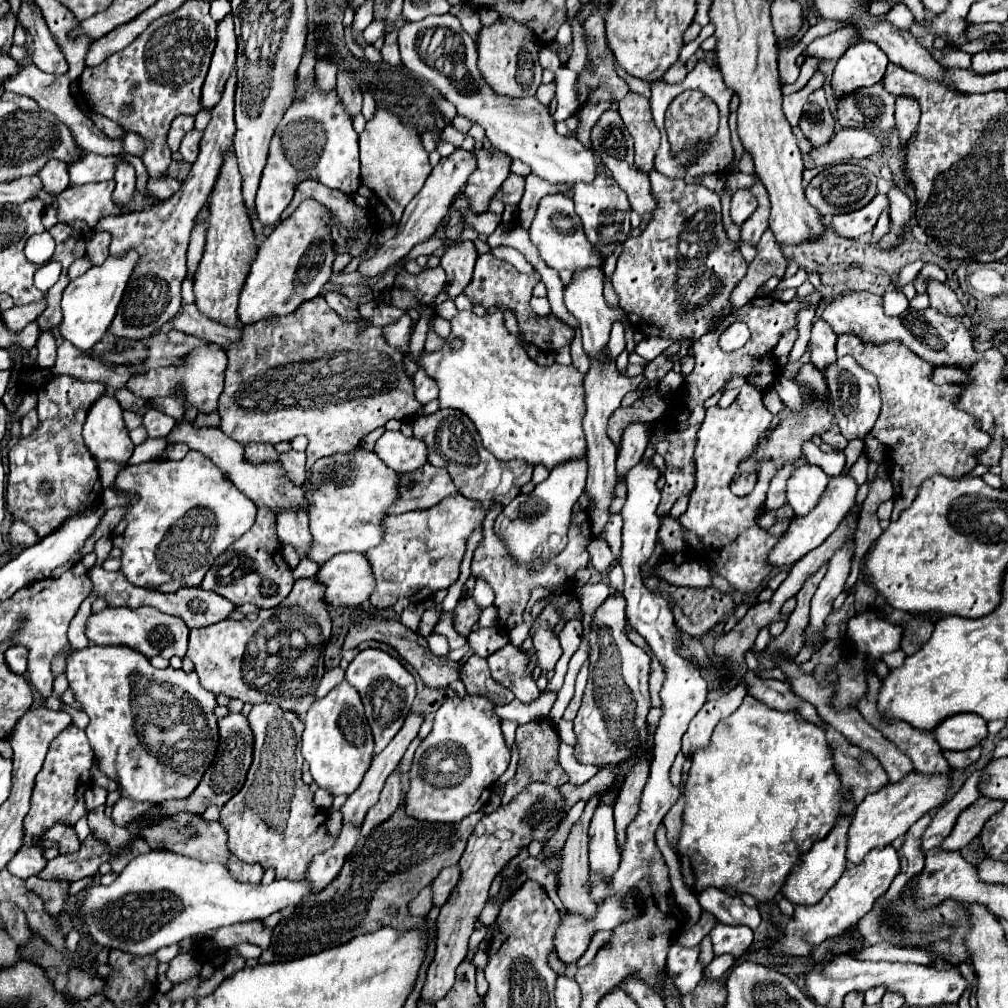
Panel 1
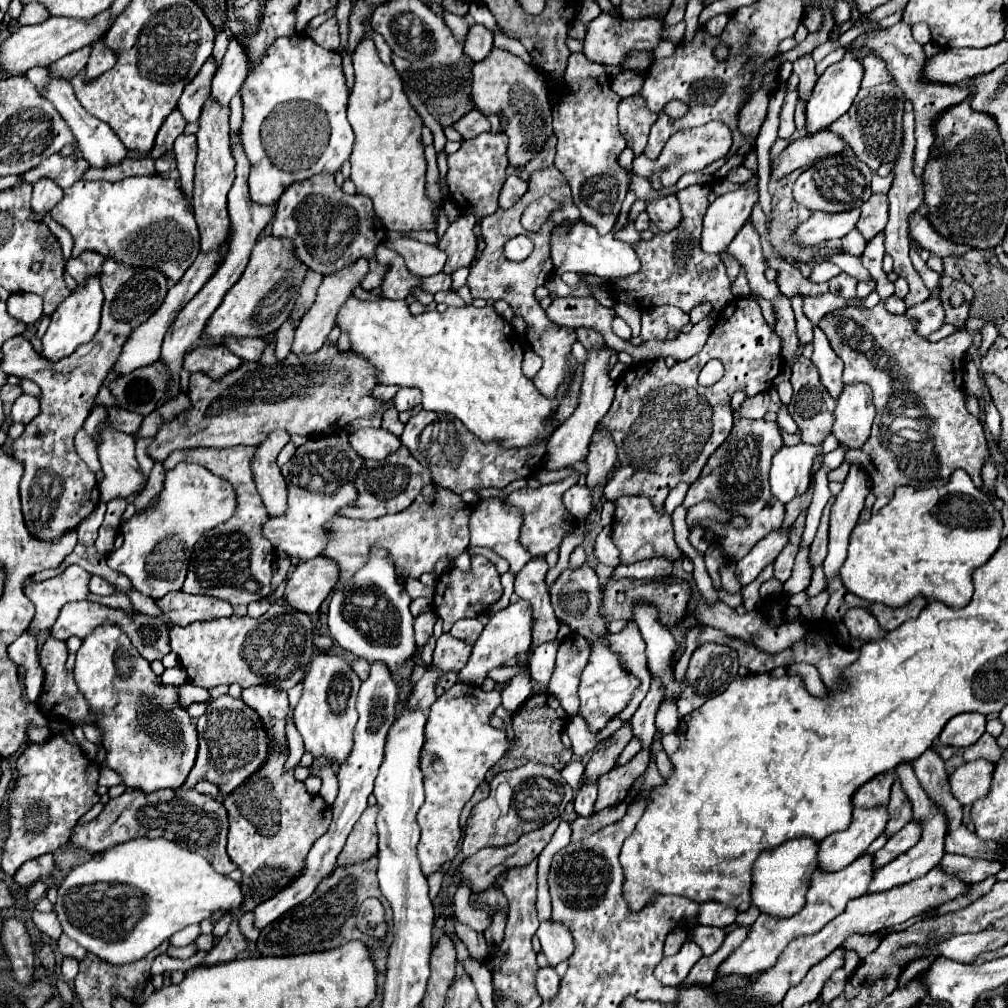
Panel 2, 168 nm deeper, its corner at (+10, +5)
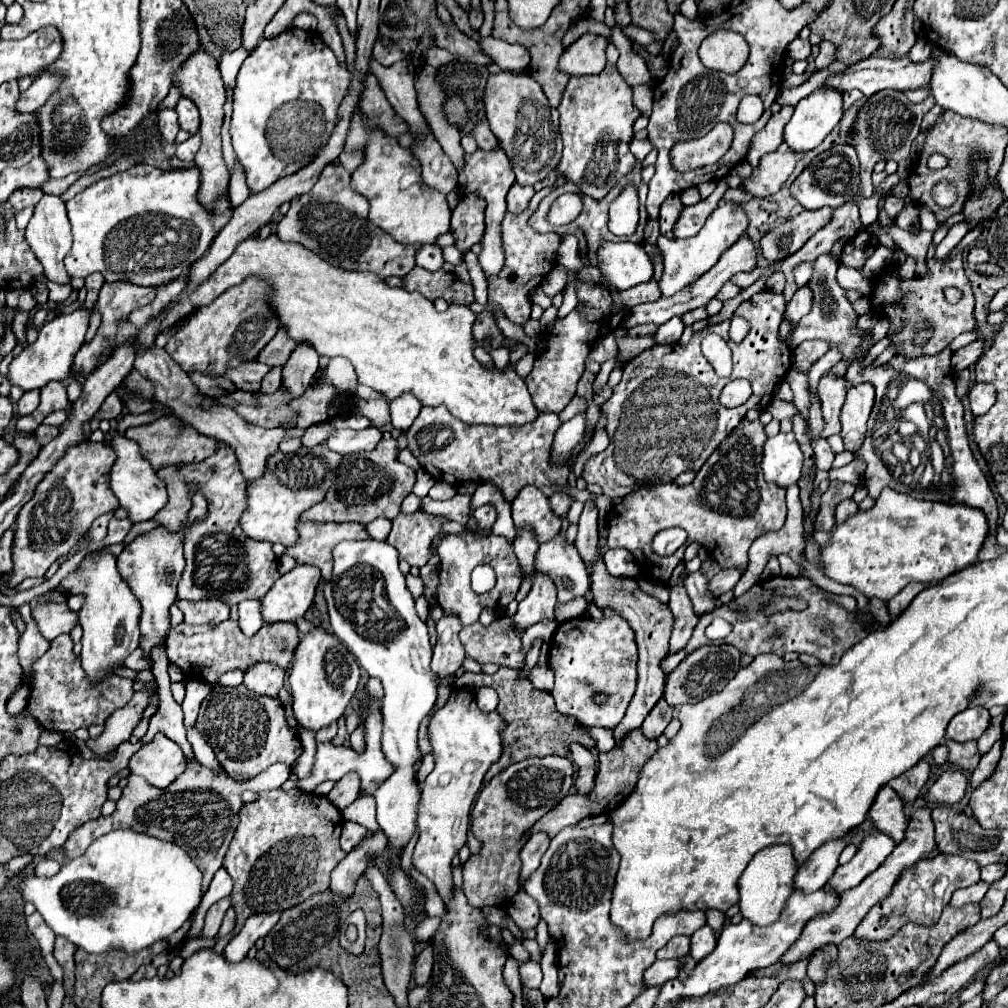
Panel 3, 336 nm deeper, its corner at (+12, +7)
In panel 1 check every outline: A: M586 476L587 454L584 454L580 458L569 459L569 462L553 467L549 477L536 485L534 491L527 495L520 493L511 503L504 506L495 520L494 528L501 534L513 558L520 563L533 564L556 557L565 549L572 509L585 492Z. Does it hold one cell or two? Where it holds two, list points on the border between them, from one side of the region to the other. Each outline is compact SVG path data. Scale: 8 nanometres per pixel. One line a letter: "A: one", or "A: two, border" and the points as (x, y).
A: one

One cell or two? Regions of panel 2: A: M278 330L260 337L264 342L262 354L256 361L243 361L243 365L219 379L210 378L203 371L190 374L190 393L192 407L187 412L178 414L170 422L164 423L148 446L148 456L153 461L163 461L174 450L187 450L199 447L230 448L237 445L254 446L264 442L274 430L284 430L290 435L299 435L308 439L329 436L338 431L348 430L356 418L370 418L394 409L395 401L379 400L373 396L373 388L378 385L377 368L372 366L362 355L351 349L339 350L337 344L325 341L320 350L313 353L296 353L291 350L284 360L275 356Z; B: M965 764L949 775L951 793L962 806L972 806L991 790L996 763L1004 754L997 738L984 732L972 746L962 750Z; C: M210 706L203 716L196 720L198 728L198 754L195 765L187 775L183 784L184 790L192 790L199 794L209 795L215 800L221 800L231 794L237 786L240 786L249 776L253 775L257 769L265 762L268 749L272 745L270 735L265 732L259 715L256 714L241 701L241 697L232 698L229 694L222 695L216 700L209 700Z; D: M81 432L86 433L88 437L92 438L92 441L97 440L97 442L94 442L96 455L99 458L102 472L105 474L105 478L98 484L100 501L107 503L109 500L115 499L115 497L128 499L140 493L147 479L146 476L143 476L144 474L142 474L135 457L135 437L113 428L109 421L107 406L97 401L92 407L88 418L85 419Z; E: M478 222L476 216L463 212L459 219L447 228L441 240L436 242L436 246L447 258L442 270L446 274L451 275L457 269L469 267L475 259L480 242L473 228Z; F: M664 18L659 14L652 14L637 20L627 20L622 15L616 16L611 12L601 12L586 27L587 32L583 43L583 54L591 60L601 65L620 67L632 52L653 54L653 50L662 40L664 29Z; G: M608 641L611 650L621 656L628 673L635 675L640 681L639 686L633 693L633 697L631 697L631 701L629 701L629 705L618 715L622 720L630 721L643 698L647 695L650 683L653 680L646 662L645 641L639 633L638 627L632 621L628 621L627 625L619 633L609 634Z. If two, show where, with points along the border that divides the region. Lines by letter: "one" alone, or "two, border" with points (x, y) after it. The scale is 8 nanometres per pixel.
A: one
B: two, border (966, 762), (978, 757), (984, 757), (995, 763)
C: two, border (195, 788), (204, 778), (213, 784), (221, 797)
D: one
E: one
F: one
G: one

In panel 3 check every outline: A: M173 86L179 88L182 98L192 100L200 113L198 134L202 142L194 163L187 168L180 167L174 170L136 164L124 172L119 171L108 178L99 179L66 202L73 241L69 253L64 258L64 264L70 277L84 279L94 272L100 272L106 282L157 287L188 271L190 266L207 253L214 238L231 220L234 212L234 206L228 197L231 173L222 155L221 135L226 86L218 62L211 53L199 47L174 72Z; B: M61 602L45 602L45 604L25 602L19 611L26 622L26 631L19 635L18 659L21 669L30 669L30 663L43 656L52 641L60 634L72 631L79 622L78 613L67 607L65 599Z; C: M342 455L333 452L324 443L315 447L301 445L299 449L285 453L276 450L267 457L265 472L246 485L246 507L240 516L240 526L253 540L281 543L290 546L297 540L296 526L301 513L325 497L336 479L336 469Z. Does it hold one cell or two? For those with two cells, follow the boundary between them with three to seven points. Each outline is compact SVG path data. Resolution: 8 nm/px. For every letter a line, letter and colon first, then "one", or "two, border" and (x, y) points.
A: two, border (193, 164), (200, 171), (197, 198), (203, 205), (210, 208), (218, 199), (227, 197)
B: two, border (33, 604), (30, 609), (31, 619), (37, 630), (47, 640), (51, 641)
C: one

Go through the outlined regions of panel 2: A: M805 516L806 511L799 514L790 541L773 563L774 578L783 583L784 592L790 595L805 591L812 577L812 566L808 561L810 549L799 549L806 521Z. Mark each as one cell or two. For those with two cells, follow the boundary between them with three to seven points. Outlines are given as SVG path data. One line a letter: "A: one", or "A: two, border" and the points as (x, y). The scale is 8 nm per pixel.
A: two, border (800, 550), (794, 557), (790, 575), (782, 582)

